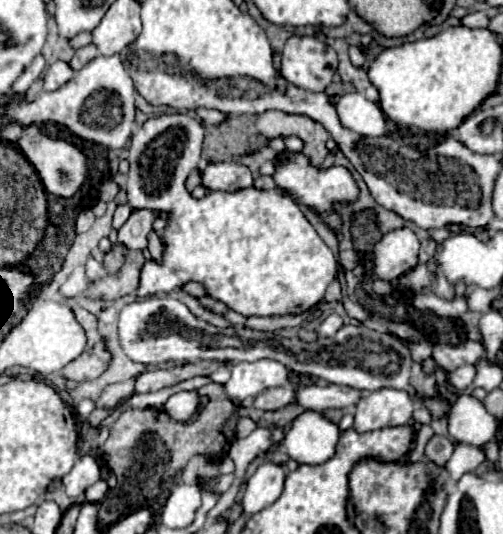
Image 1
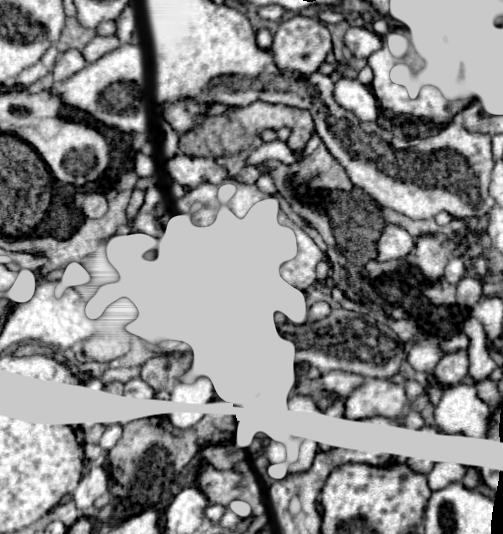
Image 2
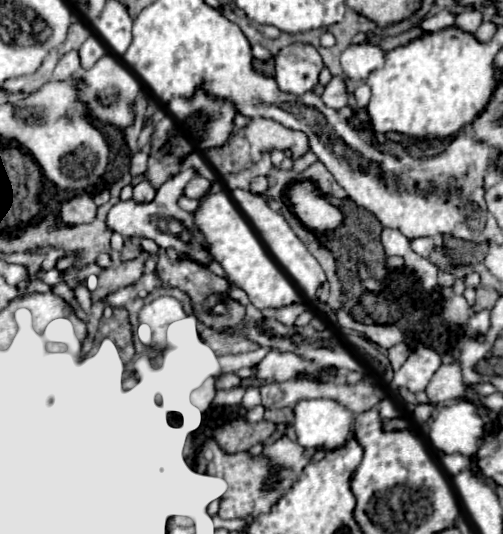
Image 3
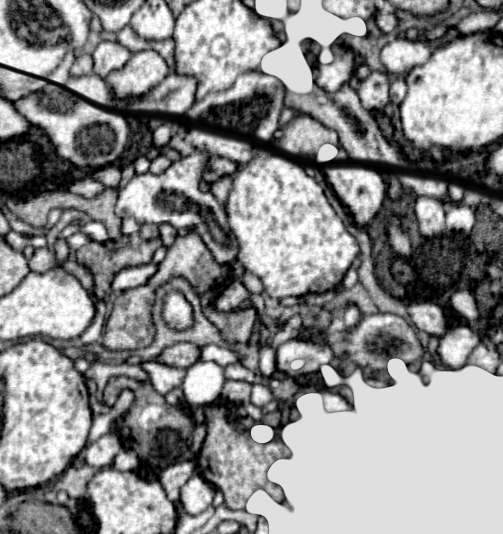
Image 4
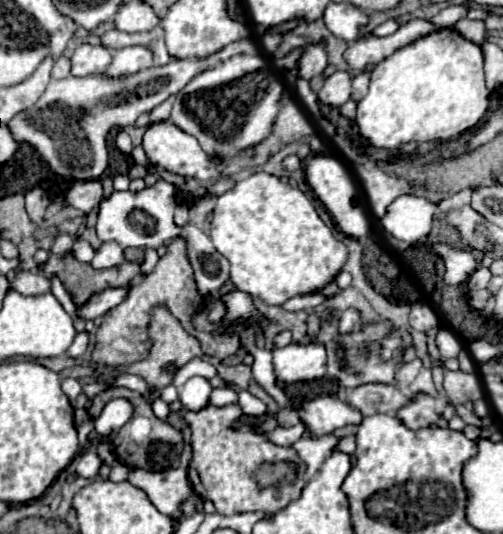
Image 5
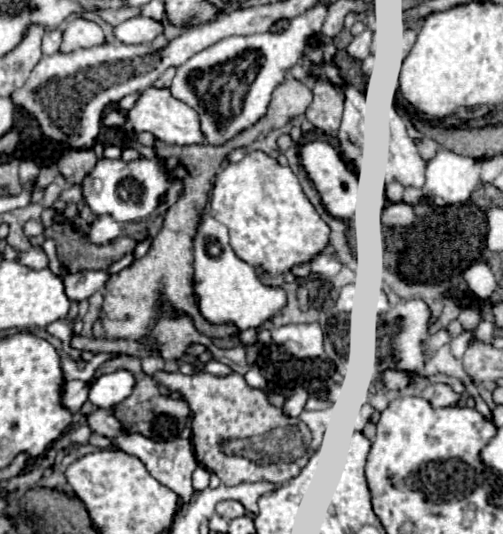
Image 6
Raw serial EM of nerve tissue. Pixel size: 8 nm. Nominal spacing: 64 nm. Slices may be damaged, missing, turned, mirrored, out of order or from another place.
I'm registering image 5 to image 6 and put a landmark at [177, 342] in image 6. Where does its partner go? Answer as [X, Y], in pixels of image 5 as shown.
[175, 367]

